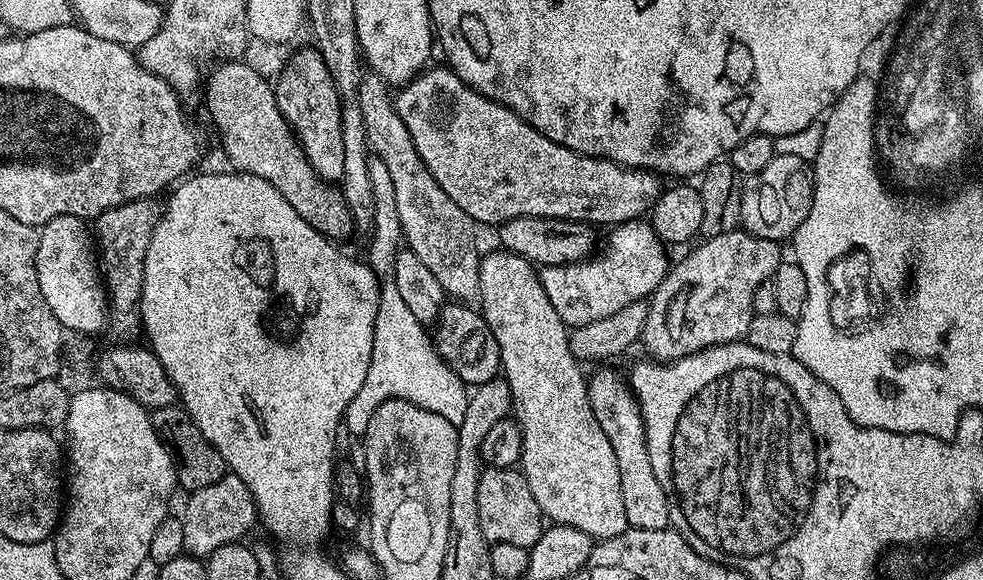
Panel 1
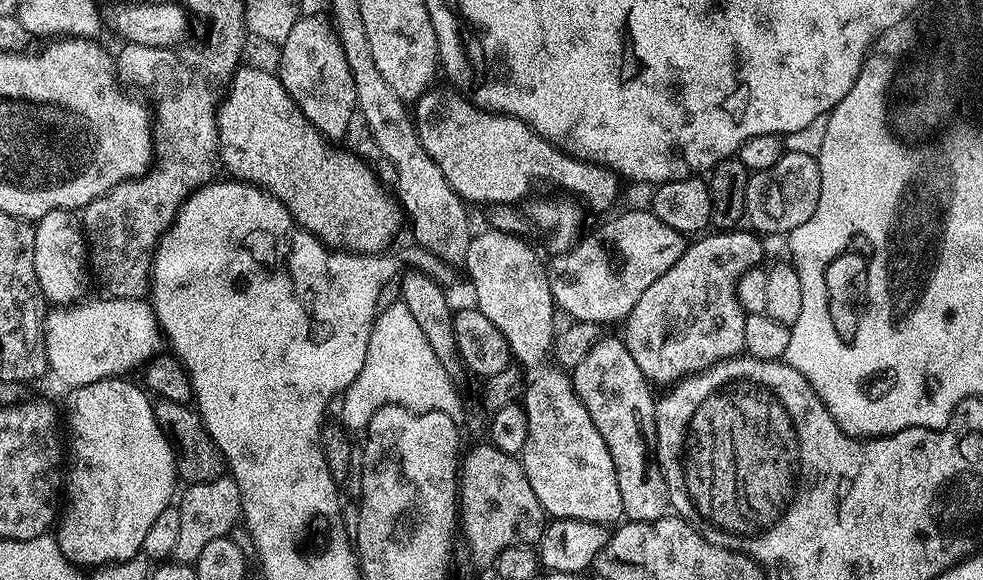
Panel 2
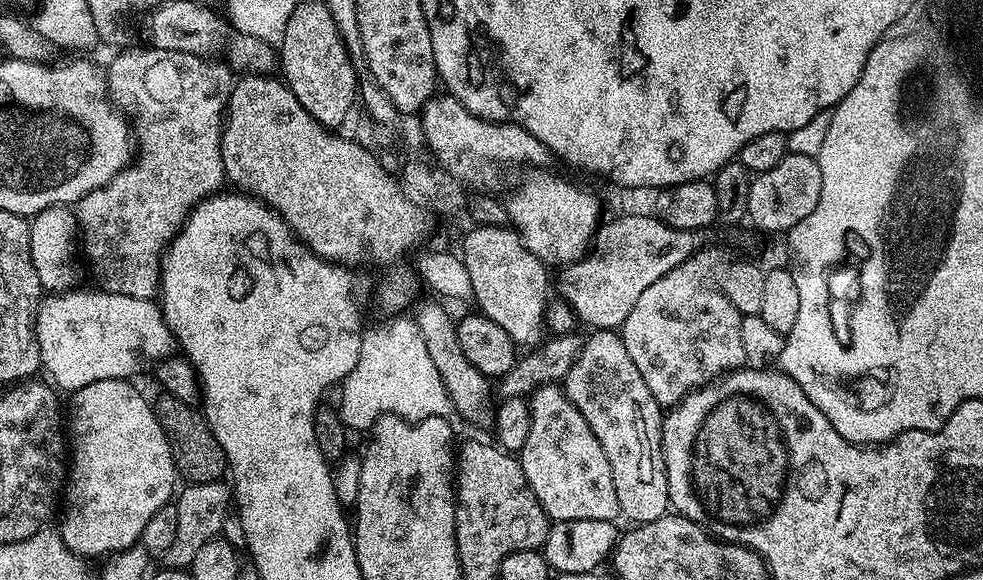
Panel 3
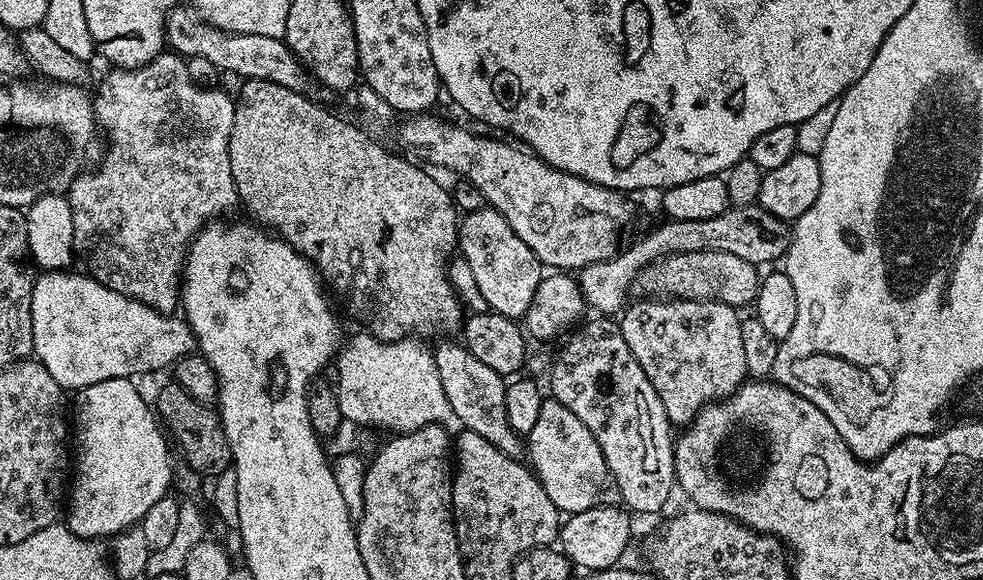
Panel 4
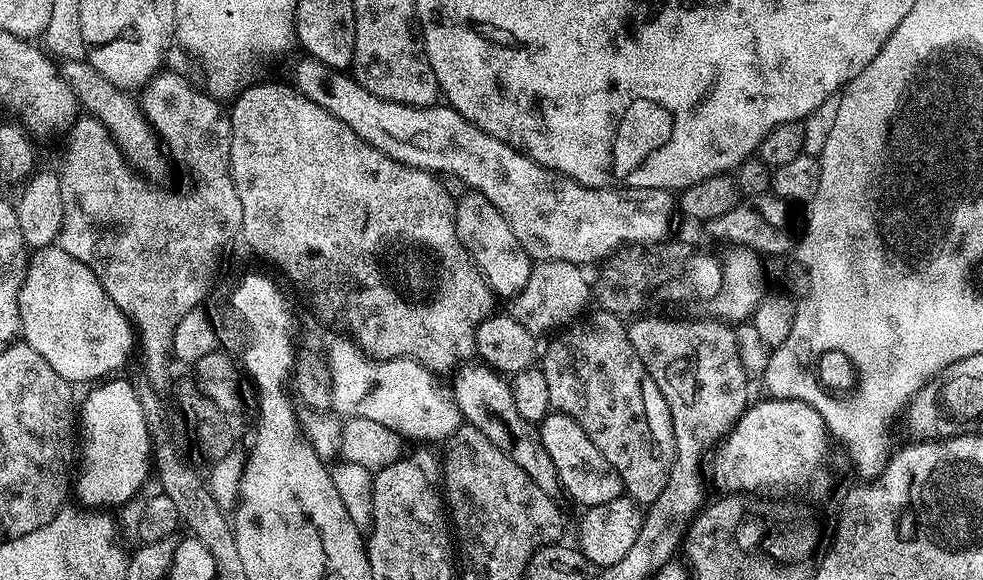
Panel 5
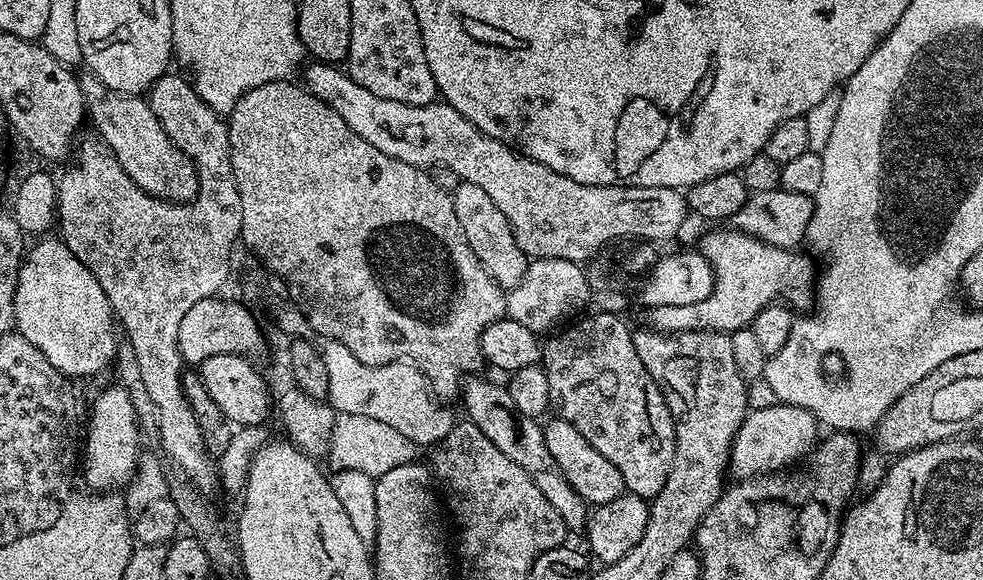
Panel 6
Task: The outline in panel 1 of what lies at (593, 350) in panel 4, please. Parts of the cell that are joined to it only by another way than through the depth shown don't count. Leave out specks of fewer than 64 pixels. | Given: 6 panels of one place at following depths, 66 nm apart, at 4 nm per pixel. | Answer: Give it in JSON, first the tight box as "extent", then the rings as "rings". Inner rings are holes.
{"extent":[587,366,669,530],"rings":[[[600,366],[596,373],[587,377],[588,397],[594,410],[594,418],[598,418],[598,426],[610,438],[610,446],[614,446],[614,458],[618,458],[618,474],[622,482],[622,506],[626,506],[626,522],[630,528],[642,530],[662,530],[669,527],[668,499],[658,482],[658,474],[654,474],[654,466],[650,466],[650,450],[646,446],[646,430],[642,410],[627,379],[624,380],[612,366]]]}

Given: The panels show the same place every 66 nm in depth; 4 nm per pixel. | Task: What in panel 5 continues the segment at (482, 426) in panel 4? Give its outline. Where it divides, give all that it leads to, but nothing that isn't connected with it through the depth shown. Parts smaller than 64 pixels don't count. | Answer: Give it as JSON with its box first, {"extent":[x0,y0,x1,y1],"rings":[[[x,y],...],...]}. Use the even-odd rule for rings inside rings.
{"extent":[450,363,562,497],"rings":[[[461,363],[451,377],[453,380],[452,384],[450,383],[450,391],[456,399],[461,417],[470,426],[482,430],[482,434],[486,434],[486,438],[490,438],[490,442],[494,442],[494,446],[498,446],[498,450],[502,450],[502,454],[510,458],[510,462],[518,462],[518,466],[522,466],[522,470],[530,474],[534,486],[538,486],[548,496],[559,497],[562,489],[554,464],[550,462],[550,456],[542,446],[537,425],[526,422],[515,409],[511,383],[487,364],[472,363]]]}

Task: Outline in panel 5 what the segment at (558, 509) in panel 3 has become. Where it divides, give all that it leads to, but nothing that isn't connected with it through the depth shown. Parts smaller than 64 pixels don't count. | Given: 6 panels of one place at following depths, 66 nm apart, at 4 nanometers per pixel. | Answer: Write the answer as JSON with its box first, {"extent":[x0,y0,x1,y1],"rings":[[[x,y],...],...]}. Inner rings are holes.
{"extent":[538,410,624,508],"rings":[[[553,410],[547,418],[540,421],[538,431],[542,446],[550,456],[550,462],[554,464],[565,497],[568,495],[570,499],[577,500],[584,508],[593,508],[602,502],[618,498],[624,492],[619,474],[612,469],[610,462],[606,462],[606,458],[602,458],[598,446],[590,442],[586,430],[582,430],[582,426],[574,422],[574,418],[570,418],[565,412]]]}

